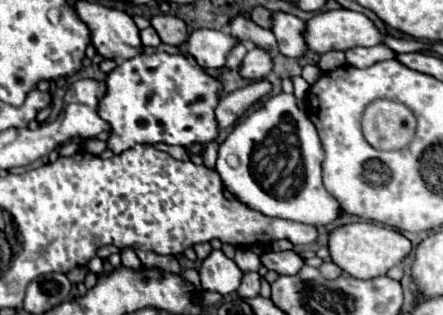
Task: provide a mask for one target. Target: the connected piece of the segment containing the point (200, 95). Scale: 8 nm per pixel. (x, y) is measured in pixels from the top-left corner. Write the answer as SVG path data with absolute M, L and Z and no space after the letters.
M163 51L143 53L135 59L121 61L107 77L109 93L101 99L101 117L111 123L111 139L107 141L113 153L121 153L137 143L167 143L181 145L189 149L191 145L207 145L217 137L217 121L213 121L213 105L217 105L217 97L221 97L221 83L207 75L193 57L169 55Z

